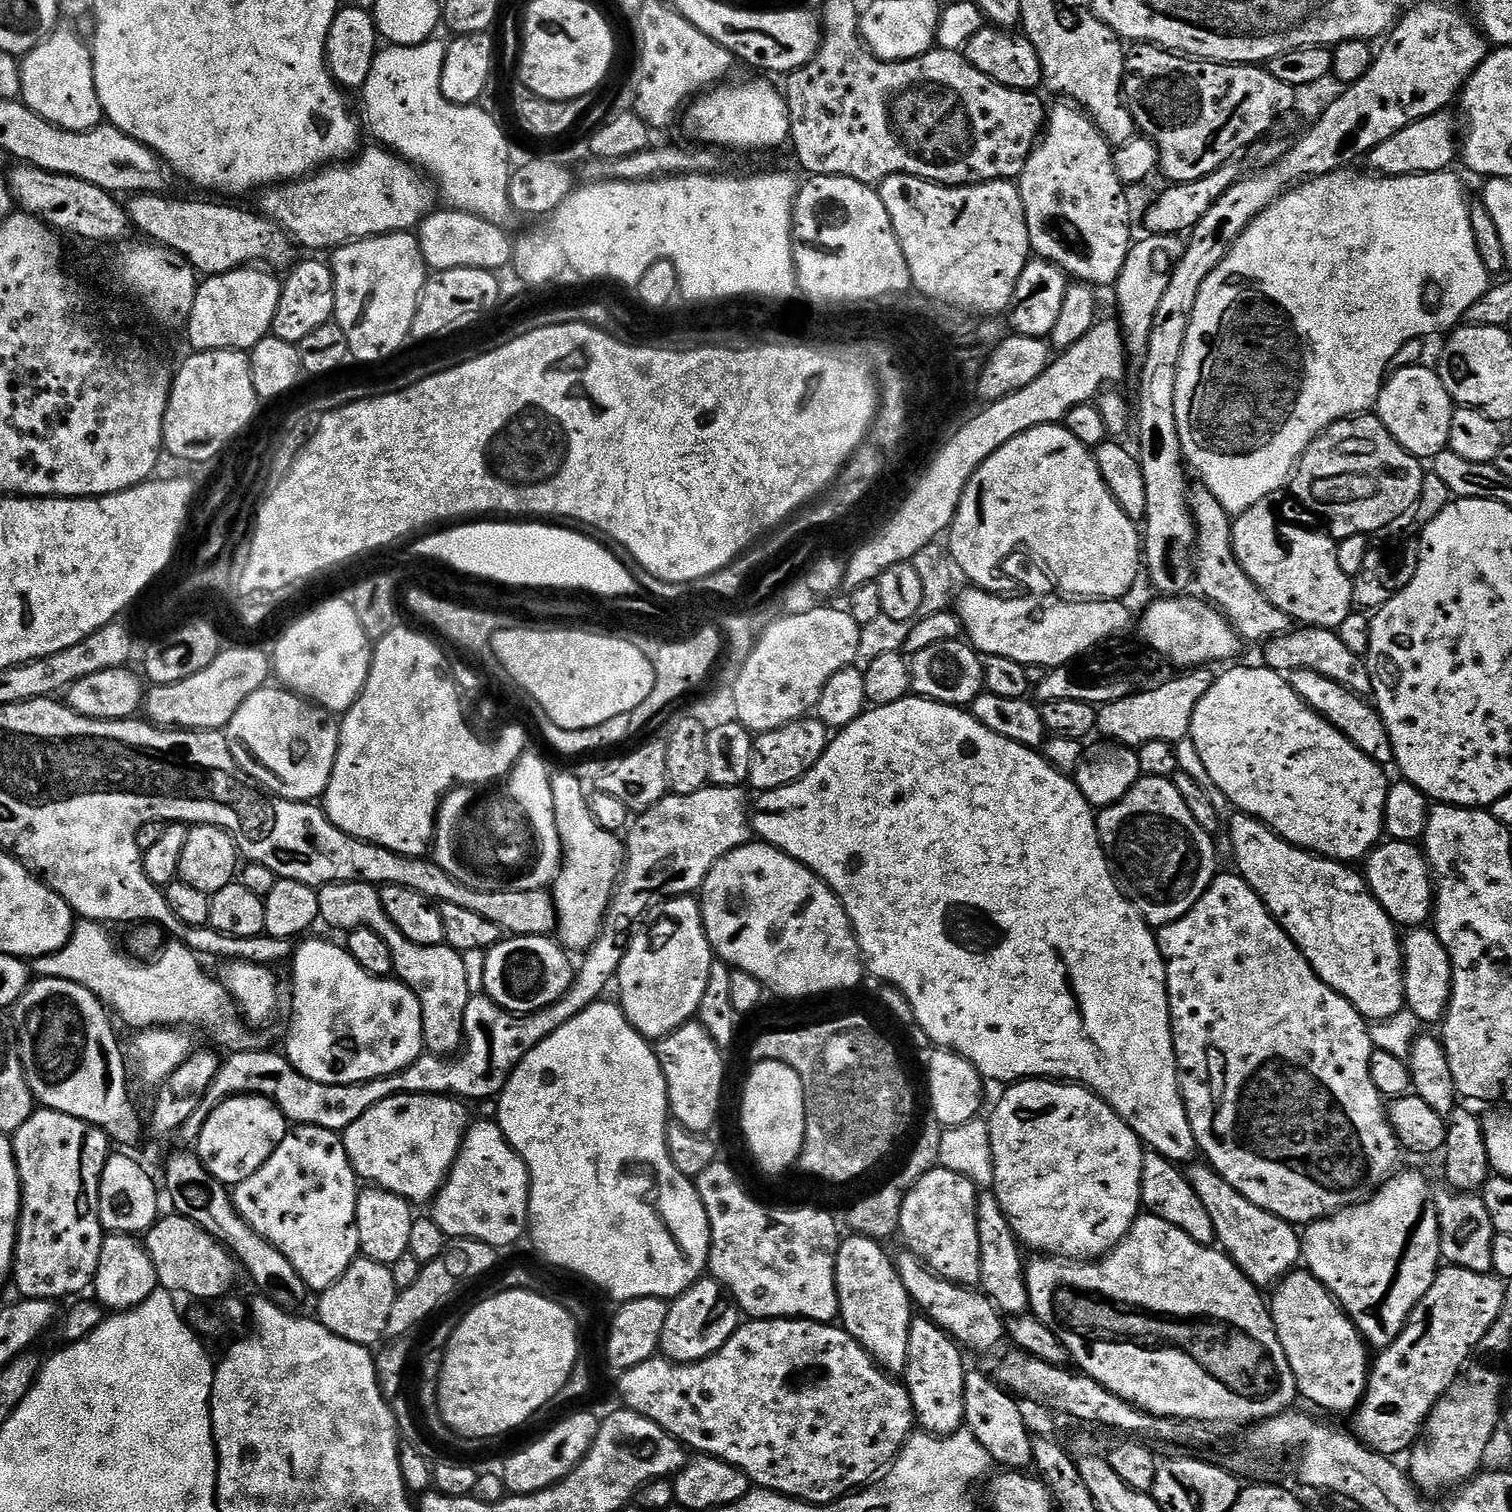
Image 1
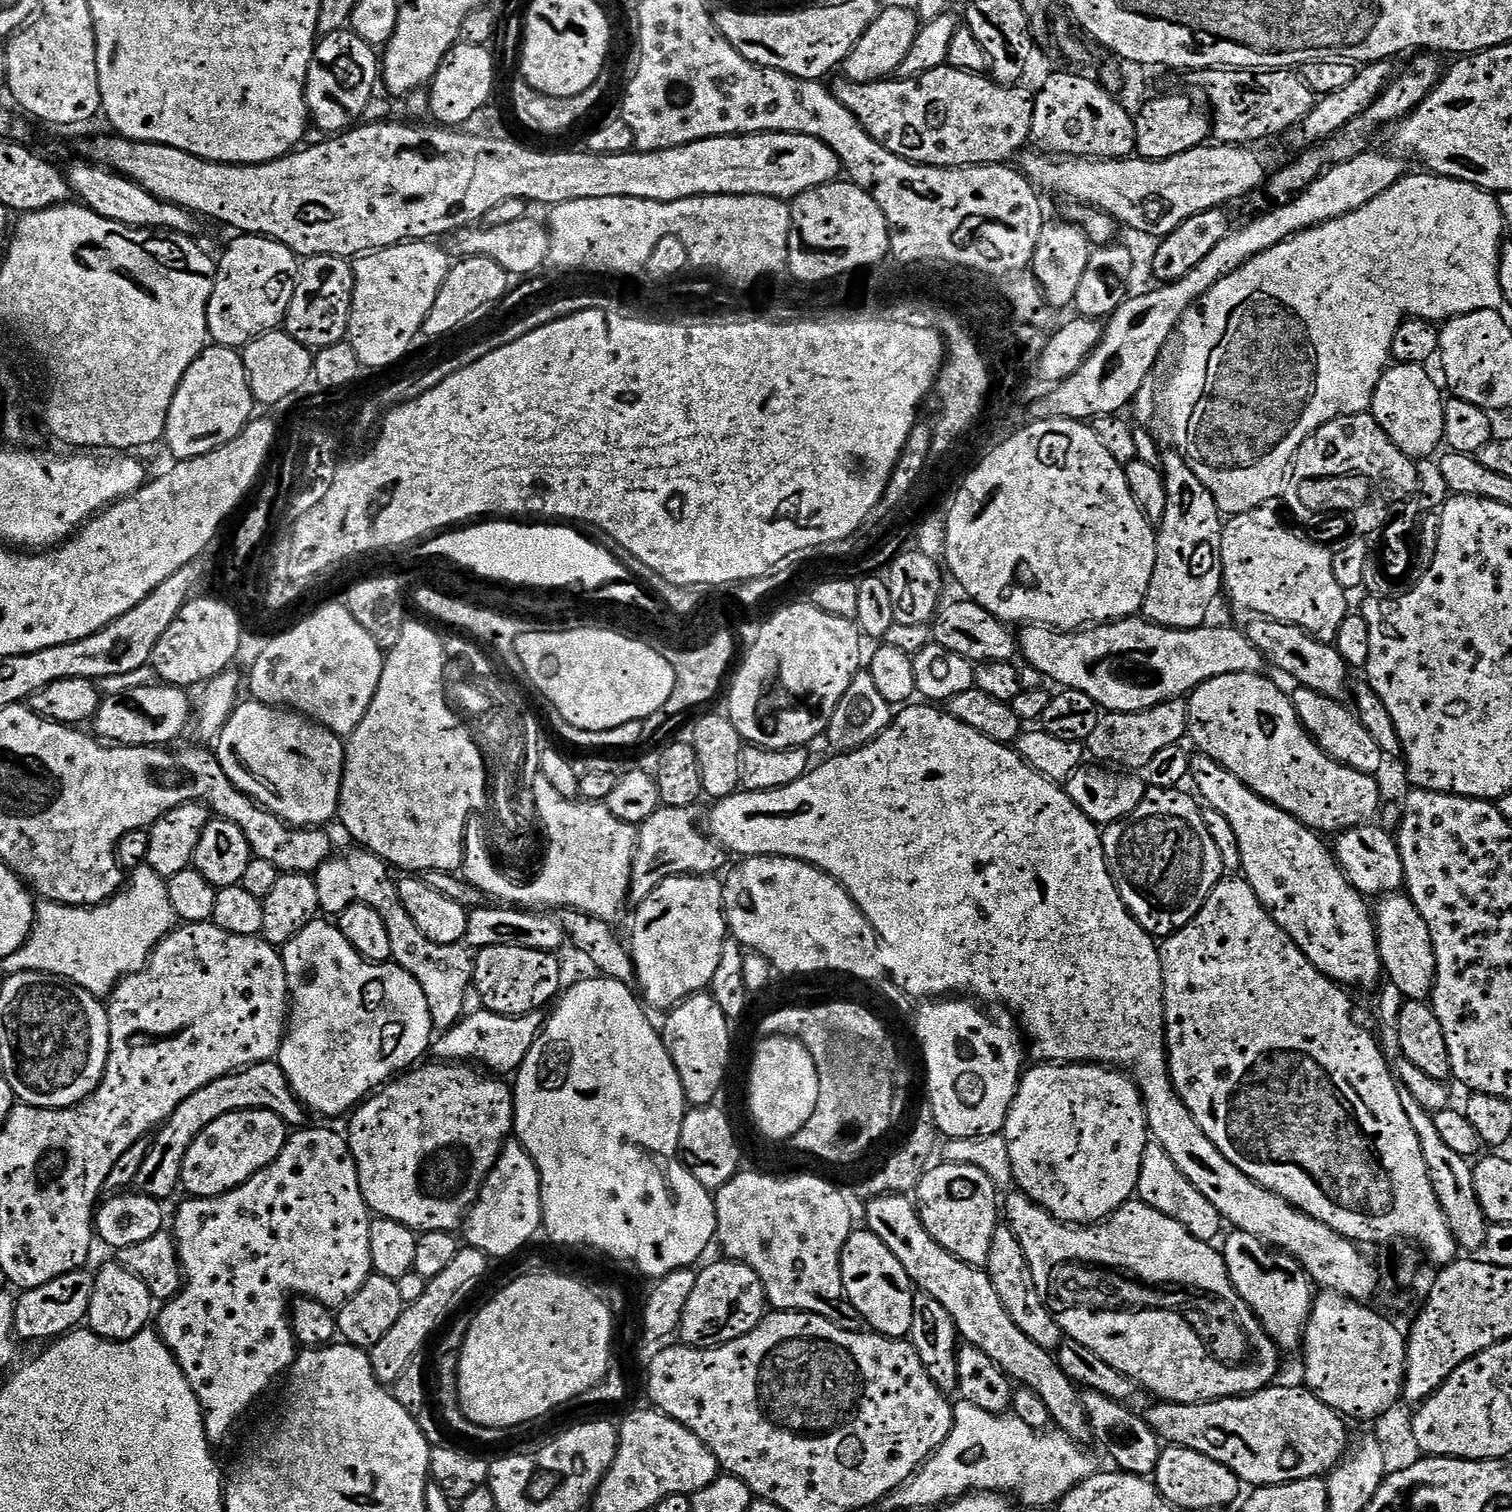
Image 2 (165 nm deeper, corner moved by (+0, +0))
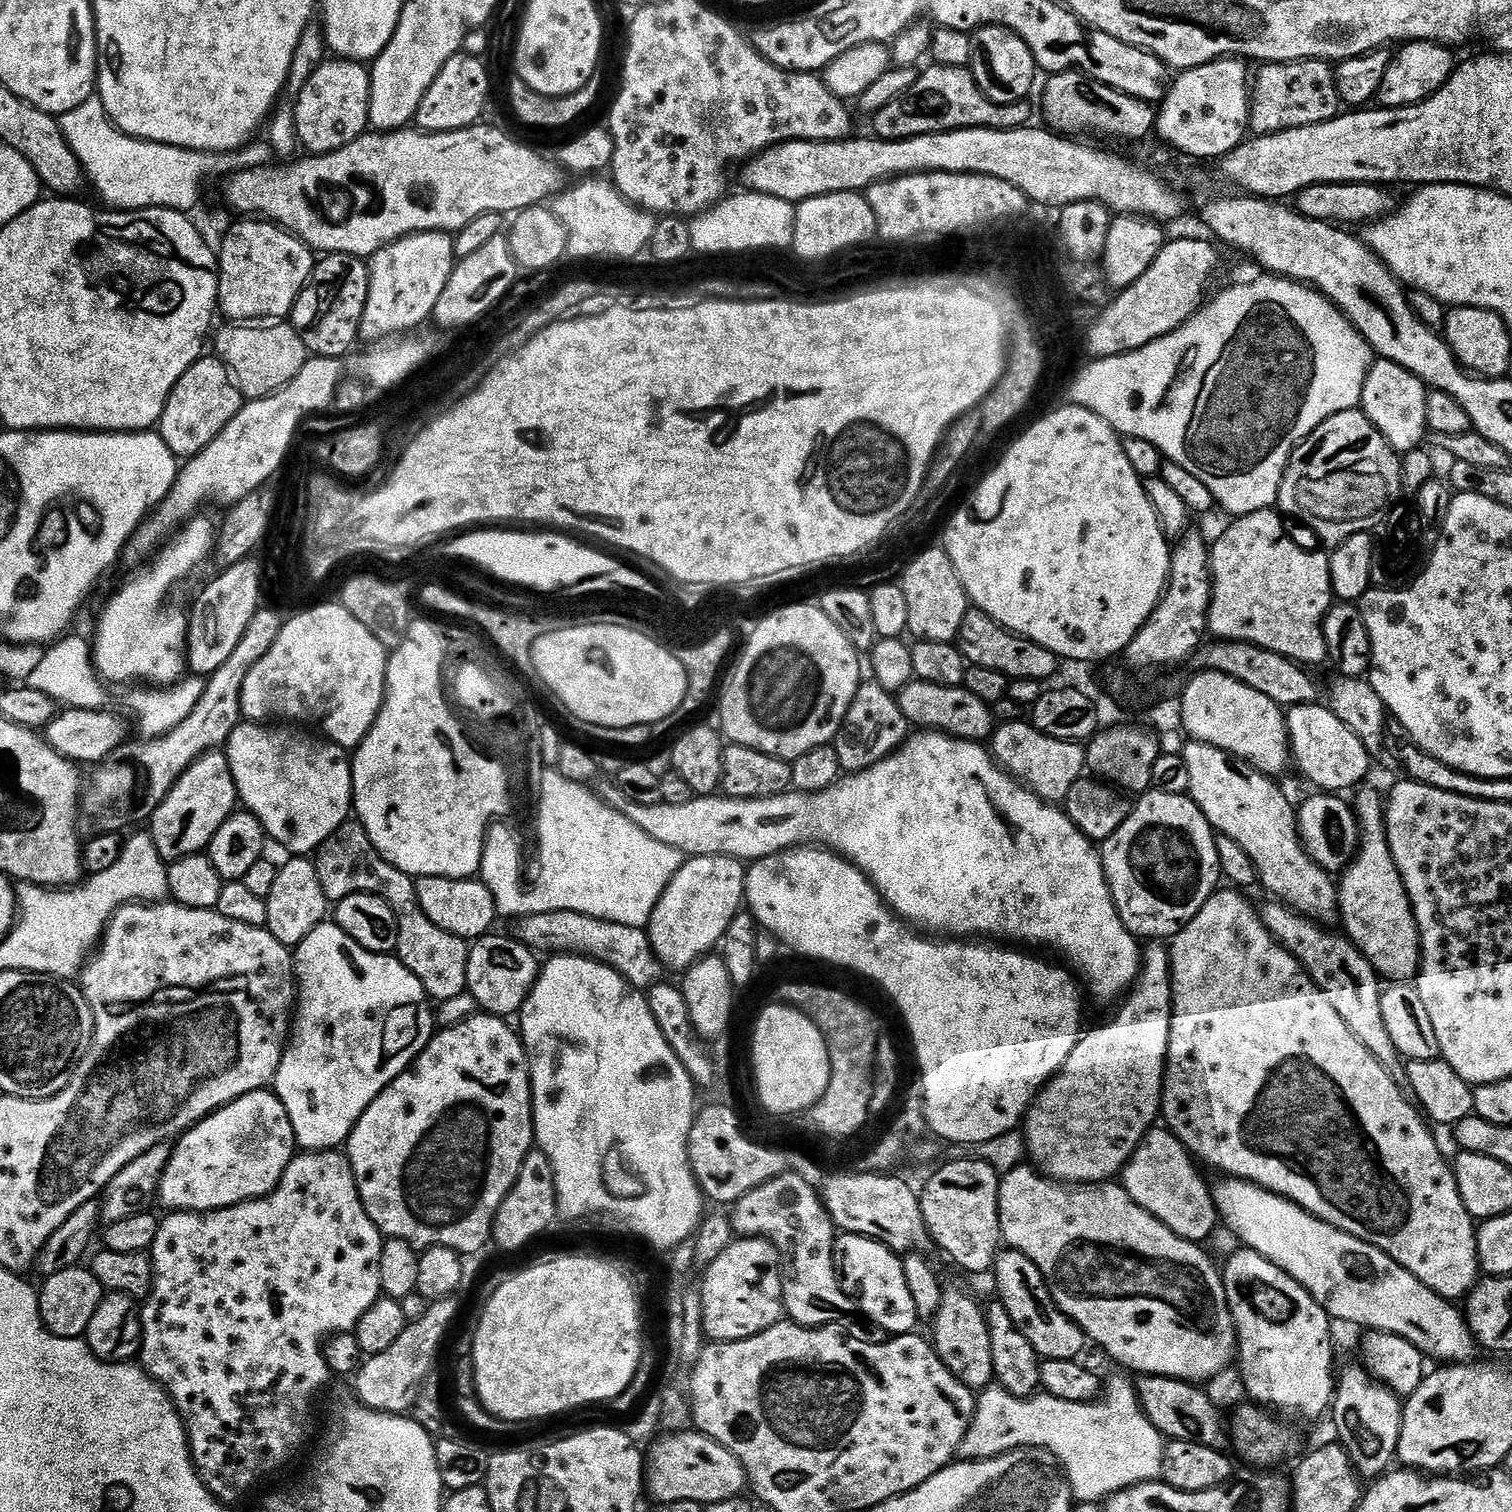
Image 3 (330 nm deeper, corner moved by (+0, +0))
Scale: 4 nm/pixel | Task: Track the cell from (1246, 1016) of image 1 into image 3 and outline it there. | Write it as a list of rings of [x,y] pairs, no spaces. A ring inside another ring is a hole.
[[[1228,891],[1232,892],[1213,892],[1206,906],[1202,906],[1195,918],[1170,940],[1172,1021],[1168,1062],[1164,1069],[1163,1123],[1183,1142],[1197,1161],[1205,1160],[1210,1167],[1217,1168],[1225,1177],[1248,1180],[1268,1192],[1285,1196],[1299,1208],[1308,1211],[1311,1216],[1317,1216],[1327,1224],[1333,1224],[1338,1230],[1357,1236],[1375,1248],[1381,1248],[1386,1255],[1394,1258],[1406,1270],[1410,1270],[1414,1278],[1418,1278],[1427,1288],[1434,1290],[1445,1300],[1463,1301],[1476,1287],[1482,1272],[1480,1259],[1476,1257],[1477,1225],[1458,1194],[1453,1165],[1444,1161],[1444,1156],[1432,1137],[1433,1129],[1426,1123],[1417,1105],[1406,1095],[1405,1089],[1399,1088],[1394,1078],[1390,1078],[1387,1070],[1380,1065],[1378,1058],[1374,1058],[1374,1054],[1370,1054],[1370,1050],[1366,1050],[1366,1046],[1362,1046],[1360,1039],[1352,1033],[1350,1026],[1346,1026],[1346,1022],[1338,1018],[1338,1010],[1330,1006],[1330,998],[1326,998],[1322,989],[1308,977],[1300,961],[1293,958],[1272,937],[1270,930],[1266,930],[1259,911],[1255,907],[1252,909],[1240,897],[1243,895],[1239,891]]]

